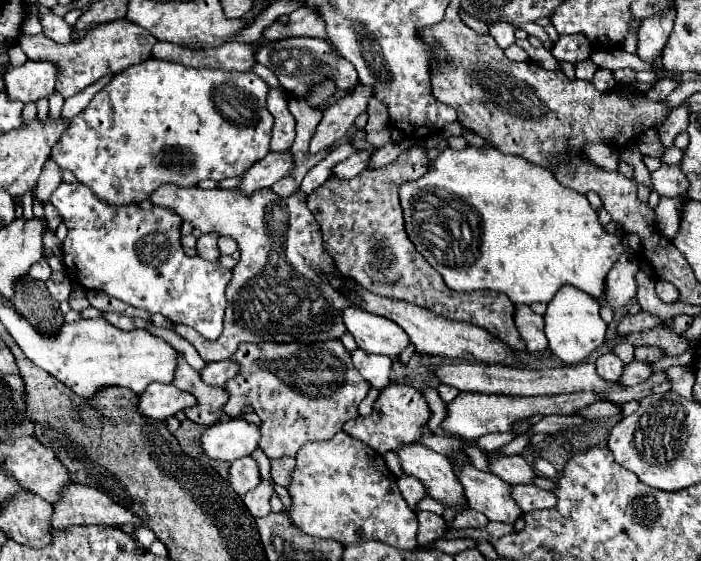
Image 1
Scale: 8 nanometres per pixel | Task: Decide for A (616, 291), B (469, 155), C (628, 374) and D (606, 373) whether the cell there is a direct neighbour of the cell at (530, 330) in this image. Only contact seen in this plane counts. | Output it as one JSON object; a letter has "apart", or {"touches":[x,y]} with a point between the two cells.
{"A":"apart","B":{"touches":[521,304]},"C":"apart","D":"apart"}

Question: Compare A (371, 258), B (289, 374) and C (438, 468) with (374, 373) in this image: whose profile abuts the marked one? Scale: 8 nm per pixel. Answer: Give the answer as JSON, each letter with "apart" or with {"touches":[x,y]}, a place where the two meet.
{"A":"apart","B":{"touches":[358,370]},"C":"apart"}

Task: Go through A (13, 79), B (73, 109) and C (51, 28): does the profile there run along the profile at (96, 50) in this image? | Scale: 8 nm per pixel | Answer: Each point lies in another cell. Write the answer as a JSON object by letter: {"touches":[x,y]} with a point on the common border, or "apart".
{"A":{"touches":[53,66]},"B":{"touches":[81,91]},"C":{"touches":[56,41]}}

